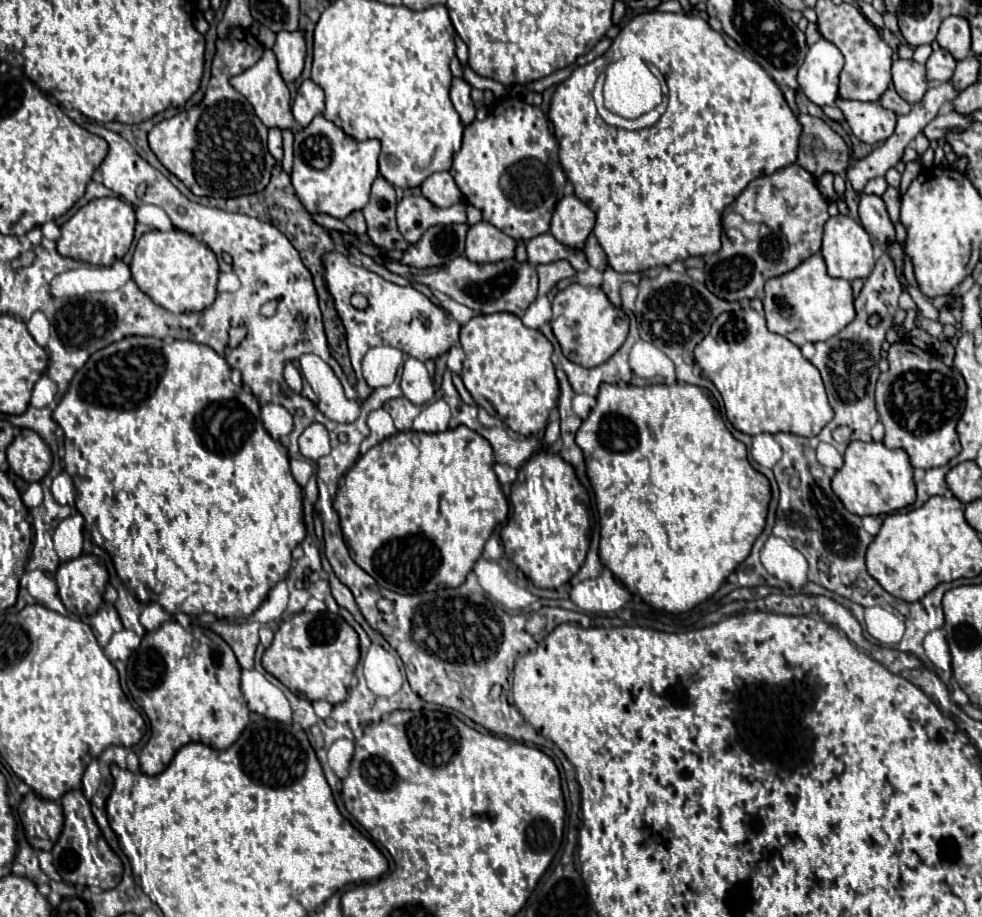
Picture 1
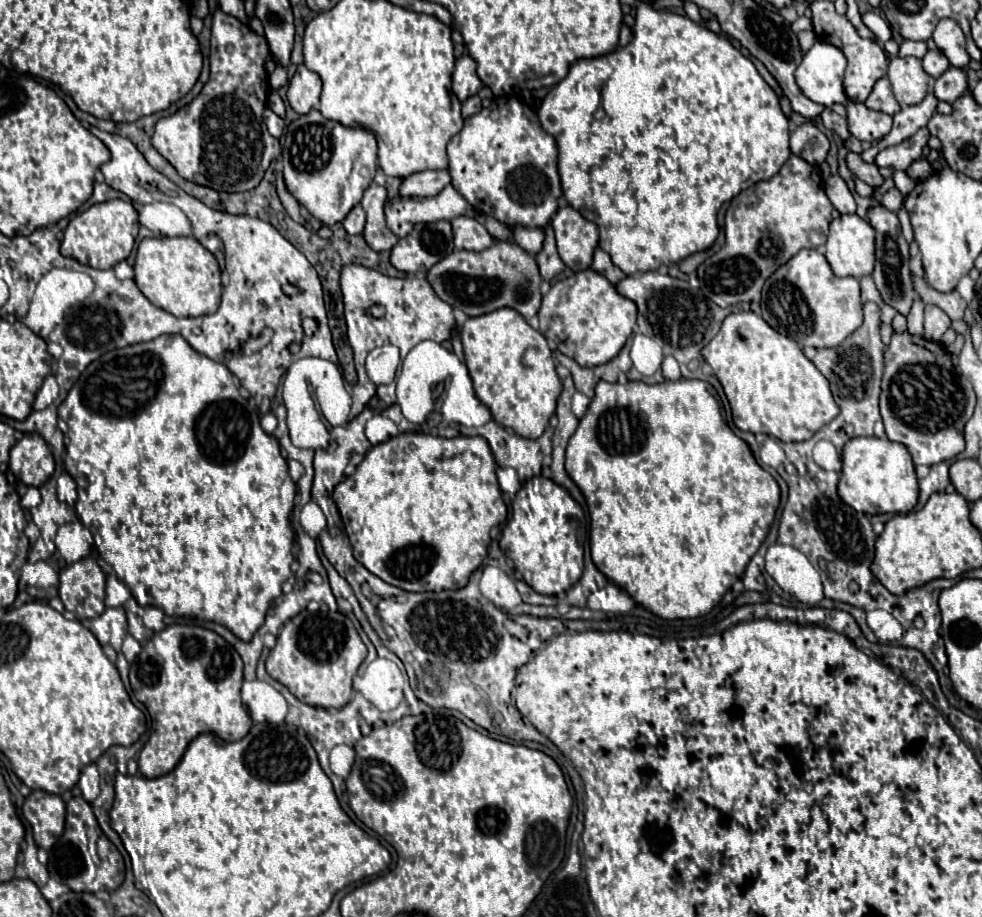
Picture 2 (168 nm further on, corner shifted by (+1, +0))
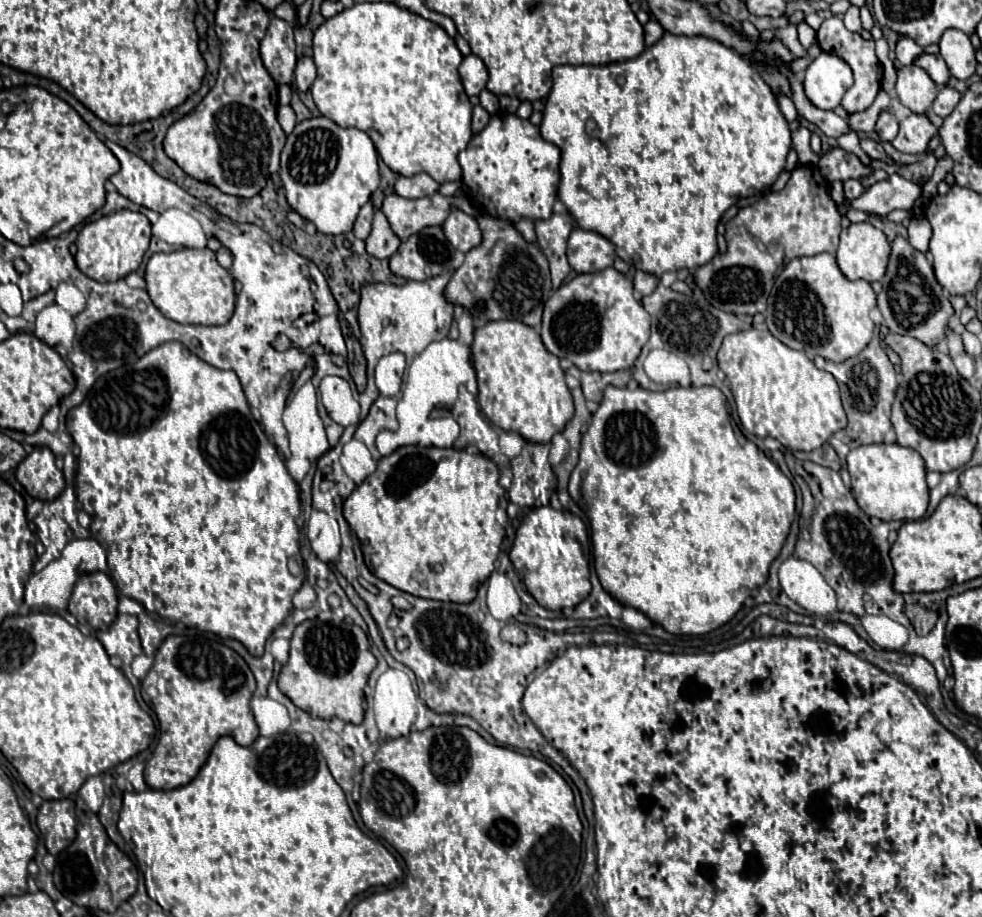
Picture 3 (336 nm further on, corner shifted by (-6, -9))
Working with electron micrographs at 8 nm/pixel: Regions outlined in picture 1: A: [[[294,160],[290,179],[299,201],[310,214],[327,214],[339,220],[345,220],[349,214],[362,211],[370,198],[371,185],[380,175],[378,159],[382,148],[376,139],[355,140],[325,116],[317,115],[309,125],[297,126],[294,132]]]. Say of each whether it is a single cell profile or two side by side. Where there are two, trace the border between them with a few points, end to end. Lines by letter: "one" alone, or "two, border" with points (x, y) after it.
A: one

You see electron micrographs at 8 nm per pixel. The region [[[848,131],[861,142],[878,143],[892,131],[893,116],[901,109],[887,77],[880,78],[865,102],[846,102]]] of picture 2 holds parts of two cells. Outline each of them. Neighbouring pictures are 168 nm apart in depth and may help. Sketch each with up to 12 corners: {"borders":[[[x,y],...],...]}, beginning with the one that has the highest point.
{"borders":[[[886,76],[863,104],[892,117],[901,109]],[[846,102],[848,131],[878,143],[892,131],[893,117],[863,102]]]}

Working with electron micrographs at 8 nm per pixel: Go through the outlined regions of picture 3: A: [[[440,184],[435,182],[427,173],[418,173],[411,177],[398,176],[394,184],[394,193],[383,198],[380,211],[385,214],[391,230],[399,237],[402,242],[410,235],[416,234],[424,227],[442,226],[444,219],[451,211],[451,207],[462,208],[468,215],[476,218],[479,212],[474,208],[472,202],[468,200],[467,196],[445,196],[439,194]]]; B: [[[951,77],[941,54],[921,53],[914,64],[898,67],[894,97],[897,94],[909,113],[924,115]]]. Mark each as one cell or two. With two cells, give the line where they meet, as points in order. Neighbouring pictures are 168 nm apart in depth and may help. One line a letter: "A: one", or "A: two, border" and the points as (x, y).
A: two, border (438, 192), (419, 198), (407, 198), (394, 193)
B: two, border (913, 64), (920, 66), (940, 87)

